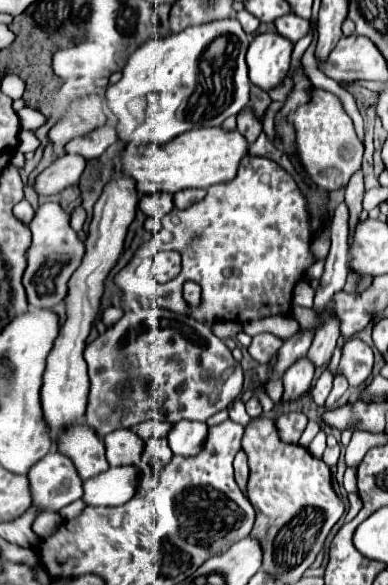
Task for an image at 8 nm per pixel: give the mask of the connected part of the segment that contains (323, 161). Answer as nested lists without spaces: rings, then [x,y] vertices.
[[[313,88],[311,102],[299,106],[299,110],[291,114],[291,122],[295,122],[297,158],[301,168],[309,174],[309,178],[327,192],[347,186],[351,174],[355,174],[355,170],[361,168],[363,146],[357,140],[353,122],[345,112],[341,100],[327,90]]]

